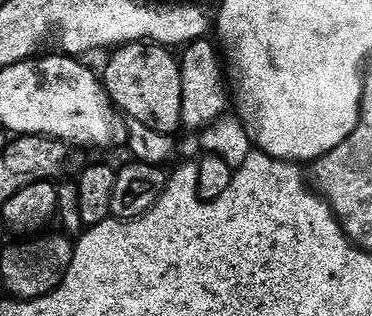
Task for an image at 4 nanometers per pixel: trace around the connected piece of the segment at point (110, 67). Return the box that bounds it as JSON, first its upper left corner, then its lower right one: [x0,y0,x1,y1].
[101,41,185,136]

